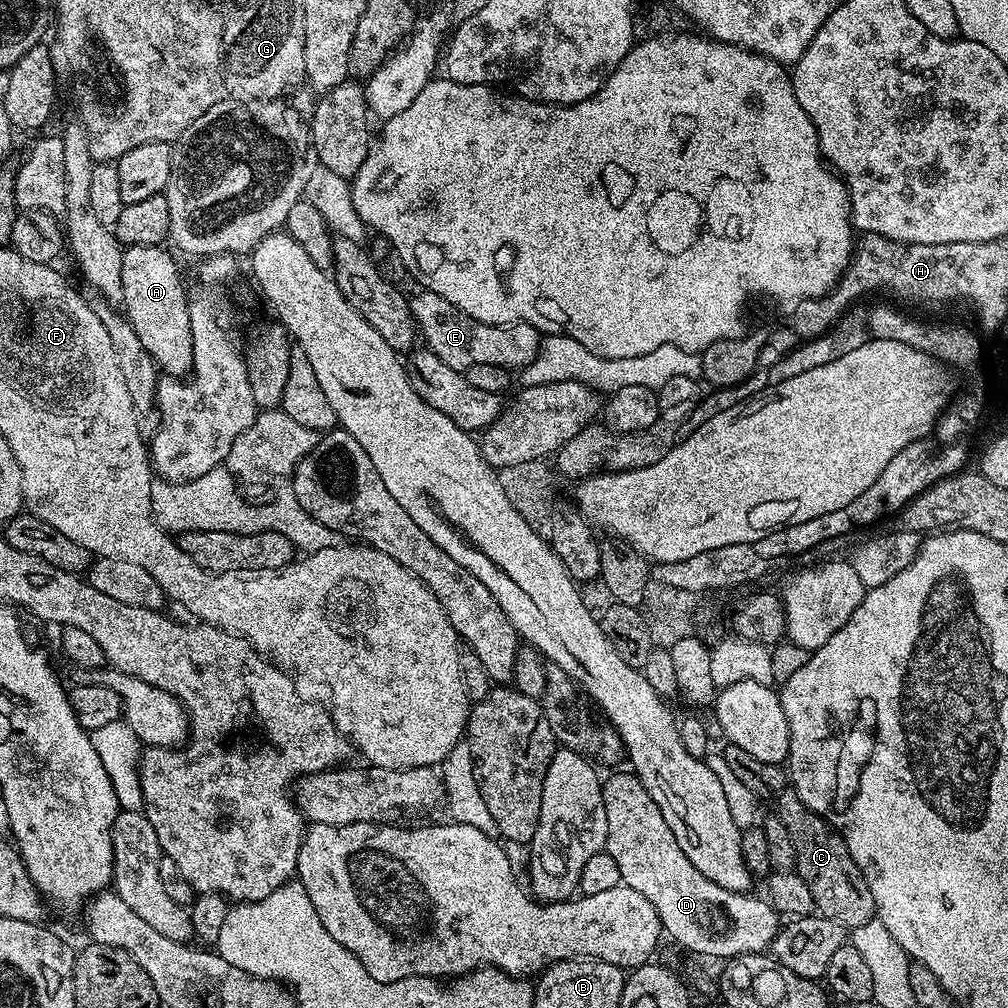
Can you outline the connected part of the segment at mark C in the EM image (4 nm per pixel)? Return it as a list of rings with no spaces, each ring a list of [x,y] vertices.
[[[785,790],[775,797],[774,809],[786,829],[790,832],[790,839],[797,851],[795,872],[810,886],[810,894],[814,896],[816,912],[830,918],[830,922],[838,922],[846,930],[863,926],[876,916],[874,894],[870,894],[870,886],[866,886],[866,878],[862,870],[854,862],[850,850],[846,846],[844,837],[833,828],[827,820],[811,812],[798,794]]]

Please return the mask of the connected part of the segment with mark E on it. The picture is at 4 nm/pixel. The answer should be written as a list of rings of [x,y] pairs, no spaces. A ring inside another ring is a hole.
[[[420,290],[417,293],[416,297],[414,295],[411,297],[410,303],[412,306],[412,316],[416,320],[419,335],[422,337],[426,347],[434,354],[438,354],[438,358],[442,362],[446,362],[446,366],[450,366],[454,370],[463,373],[470,366],[478,366],[482,362],[487,362],[490,366],[502,366],[509,370],[521,370],[534,362],[536,355],[538,355],[542,343],[540,329],[525,323],[506,325],[478,322],[474,318],[470,318],[470,314],[458,310],[458,306],[446,302],[446,298],[442,298],[442,294],[434,294],[427,290]]]

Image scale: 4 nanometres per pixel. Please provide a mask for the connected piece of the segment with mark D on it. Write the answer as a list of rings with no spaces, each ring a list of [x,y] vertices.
[[[625,770],[607,778],[602,784],[603,804],[607,814],[607,842],[605,851],[611,854],[618,863],[621,883],[637,890],[638,894],[645,895],[650,904],[654,906],[659,915],[661,929],[668,933],[682,946],[696,956],[712,954],[724,957],[727,960],[733,956],[746,953],[763,953],[771,947],[774,937],[782,927],[782,920],[778,912],[763,897],[752,896],[750,892],[726,890],[718,886],[710,878],[699,873],[693,863],[683,853],[674,836],[673,830],[662,818],[657,804],[650,798],[649,792],[641,784],[635,773]]]

